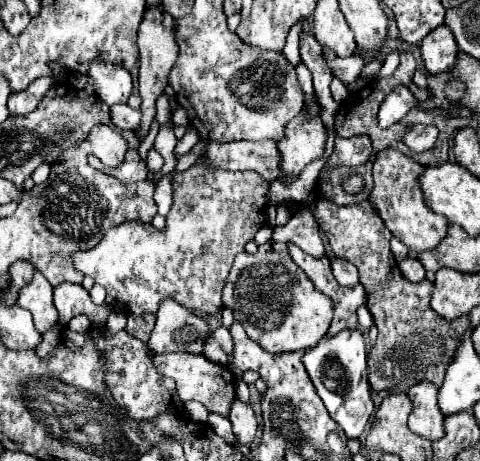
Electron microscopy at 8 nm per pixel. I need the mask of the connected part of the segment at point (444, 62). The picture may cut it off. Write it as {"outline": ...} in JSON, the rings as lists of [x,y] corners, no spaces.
{"outline":[[[436,27],[436,31],[420,41],[420,57],[426,71],[432,75],[452,69],[456,63],[456,53],[456,41],[452,39],[448,27]]]}

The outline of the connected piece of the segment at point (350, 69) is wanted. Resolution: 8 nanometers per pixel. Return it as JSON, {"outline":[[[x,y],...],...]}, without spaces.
{"outline":[[[350,55],[350,57],[329,60],[329,64],[333,64],[333,74],[341,74],[342,83],[352,83],[358,79],[360,69],[364,67],[364,55]]]}

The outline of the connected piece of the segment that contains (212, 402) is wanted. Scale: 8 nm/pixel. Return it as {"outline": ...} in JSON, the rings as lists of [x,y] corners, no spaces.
{"outline":[[[196,353],[156,355],[152,359],[152,363],[154,363],[154,367],[156,367],[156,371],[160,375],[166,375],[166,377],[170,377],[170,379],[176,381],[176,393],[178,393],[178,397],[182,401],[198,401],[208,411],[228,417],[228,407],[230,407],[232,399],[236,397],[234,375],[232,375],[232,371],[228,367],[212,363],[204,355],[196,355]]]}

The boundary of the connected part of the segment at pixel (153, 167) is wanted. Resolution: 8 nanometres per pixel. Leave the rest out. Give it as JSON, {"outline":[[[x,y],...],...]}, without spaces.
{"outline":[[[151,148],[147,156],[146,164],[150,172],[156,173],[162,169],[164,161],[160,154],[154,148]]]}

